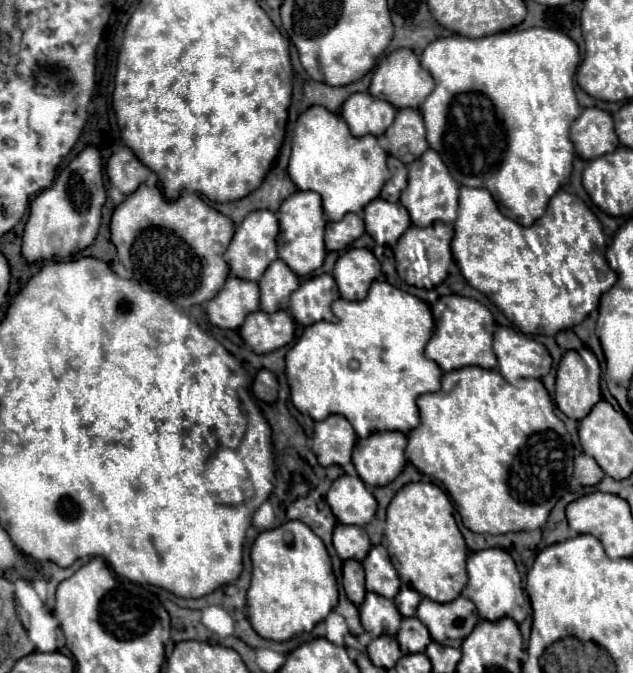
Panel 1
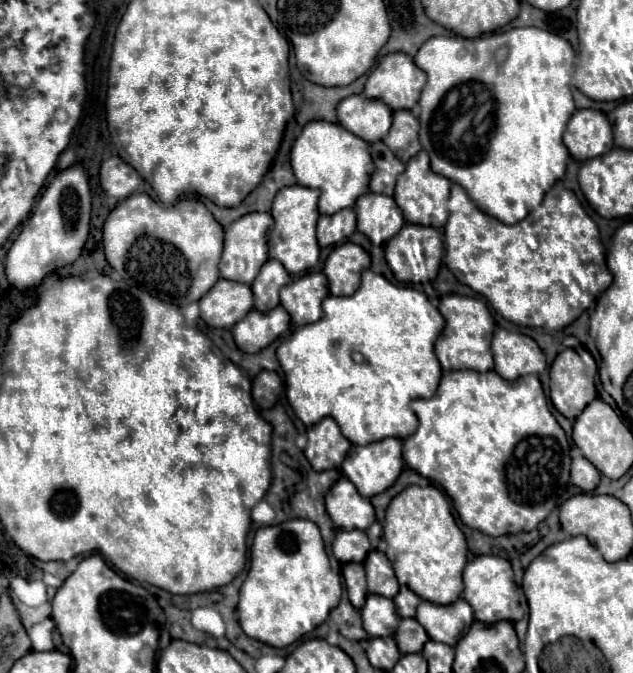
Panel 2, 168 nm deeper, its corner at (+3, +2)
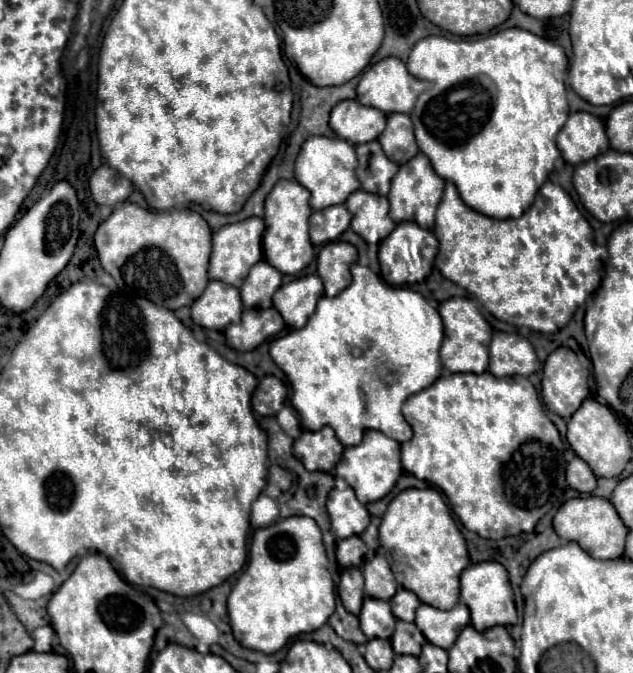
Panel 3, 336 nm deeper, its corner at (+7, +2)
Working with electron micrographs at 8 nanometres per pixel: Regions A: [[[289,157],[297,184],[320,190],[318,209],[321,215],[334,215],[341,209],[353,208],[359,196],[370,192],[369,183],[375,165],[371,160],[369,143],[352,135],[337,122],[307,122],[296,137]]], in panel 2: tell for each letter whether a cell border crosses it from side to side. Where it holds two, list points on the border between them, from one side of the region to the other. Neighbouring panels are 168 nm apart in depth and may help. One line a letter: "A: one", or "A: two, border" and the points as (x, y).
A: one

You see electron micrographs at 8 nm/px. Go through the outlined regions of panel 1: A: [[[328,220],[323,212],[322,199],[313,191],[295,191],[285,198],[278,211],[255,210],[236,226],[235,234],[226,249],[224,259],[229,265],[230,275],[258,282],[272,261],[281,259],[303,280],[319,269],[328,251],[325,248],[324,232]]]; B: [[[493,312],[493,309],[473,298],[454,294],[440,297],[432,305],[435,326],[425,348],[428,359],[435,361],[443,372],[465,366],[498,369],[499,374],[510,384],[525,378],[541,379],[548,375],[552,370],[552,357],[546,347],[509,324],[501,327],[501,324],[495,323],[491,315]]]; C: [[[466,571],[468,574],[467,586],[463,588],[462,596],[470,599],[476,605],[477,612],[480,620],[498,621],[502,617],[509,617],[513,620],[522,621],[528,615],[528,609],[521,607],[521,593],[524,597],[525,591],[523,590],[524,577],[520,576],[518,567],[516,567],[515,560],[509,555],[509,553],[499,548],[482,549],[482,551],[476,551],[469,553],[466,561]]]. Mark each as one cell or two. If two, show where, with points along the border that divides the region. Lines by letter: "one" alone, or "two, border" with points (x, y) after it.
A: two, border (276, 213), (279, 228), (276, 237), (278, 257)
B: two, border (497, 324), (493, 332), (491, 345), (496, 357), (497, 368)
C: one

